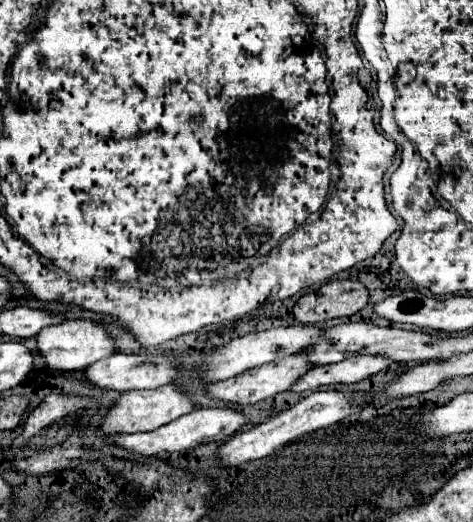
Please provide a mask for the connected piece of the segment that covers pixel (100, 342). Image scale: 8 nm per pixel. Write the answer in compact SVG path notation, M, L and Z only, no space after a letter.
M67 320L59 326L47 326L35 336L35 340L37 340L37 352L45 358L45 366L49 370L61 370L61 372L85 370L93 362L113 354L113 338L101 324L91 320Z

